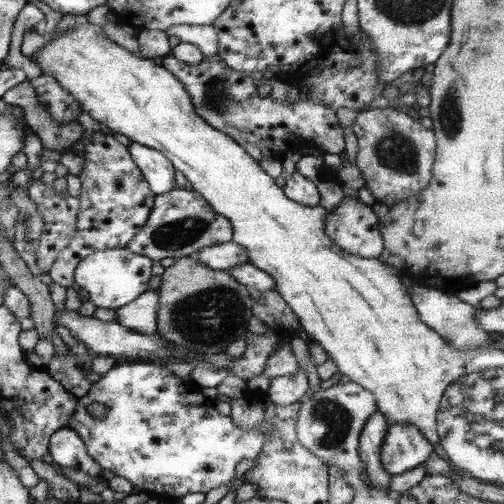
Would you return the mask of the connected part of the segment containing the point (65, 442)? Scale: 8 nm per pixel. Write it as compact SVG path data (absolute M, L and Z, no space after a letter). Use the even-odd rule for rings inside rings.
M66 426L57 430L49 440L53 462L66 468L82 470L88 476L101 476L103 468L87 453L80 435Z

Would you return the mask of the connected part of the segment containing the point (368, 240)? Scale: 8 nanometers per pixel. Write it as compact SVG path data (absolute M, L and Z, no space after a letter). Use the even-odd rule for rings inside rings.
M345 191L343 201L332 211L326 211L324 229L327 235L345 251L364 258L379 258L384 239L378 229L379 217L372 206L352 199Z

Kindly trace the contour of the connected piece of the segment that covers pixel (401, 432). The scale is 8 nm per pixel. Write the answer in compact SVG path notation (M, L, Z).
M388 422L380 456L391 475L401 475L425 463L434 454L432 443L416 426Z

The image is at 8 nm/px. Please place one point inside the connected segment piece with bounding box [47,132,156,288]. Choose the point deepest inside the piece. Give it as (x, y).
(116, 200)

